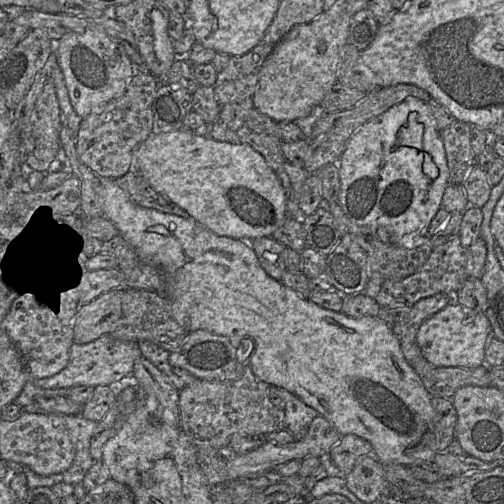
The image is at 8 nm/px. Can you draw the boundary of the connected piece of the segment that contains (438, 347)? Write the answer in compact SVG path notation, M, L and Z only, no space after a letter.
M448 303L420 325L416 341L423 357L434 366L476 368L486 365L485 345L491 335L492 327L485 312L472 312L459 303Z

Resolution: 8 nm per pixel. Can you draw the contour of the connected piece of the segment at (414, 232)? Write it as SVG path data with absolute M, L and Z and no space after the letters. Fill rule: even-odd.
M407 97L361 126L347 141L338 168L338 203L349 219L358 225L369 227L375 233L378 228L384 228L388 233L388 242L400 247L411 249L425 242L429 225L442 207L442 198L449 184L449 168L441 131L427 103L415 97ZM425 153L431 156L439 169L439 175L434 179L423 172Z

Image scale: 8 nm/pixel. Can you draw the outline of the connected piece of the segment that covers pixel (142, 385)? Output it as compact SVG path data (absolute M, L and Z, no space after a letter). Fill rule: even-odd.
M144 356L138 358L133 367L137 381L137 392L141 396L153 394L158 401L155 416L160 421L179 427L179 391L152 362Z

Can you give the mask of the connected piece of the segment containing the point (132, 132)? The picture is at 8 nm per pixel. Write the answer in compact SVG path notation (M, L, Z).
M136 71L120 97L82 118L76 153L79 160L97 176L118 179L129 171L135 150L153 132L152 104L160 83L150 72Z

